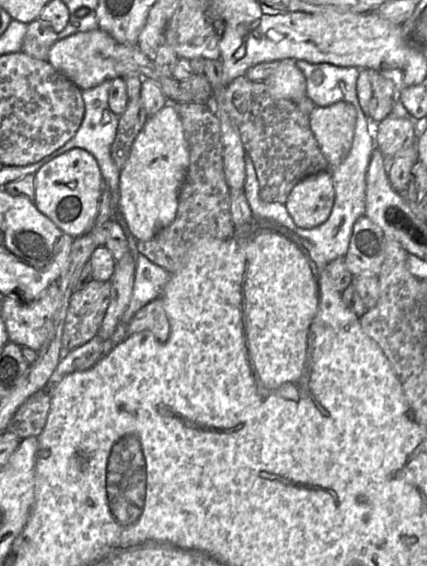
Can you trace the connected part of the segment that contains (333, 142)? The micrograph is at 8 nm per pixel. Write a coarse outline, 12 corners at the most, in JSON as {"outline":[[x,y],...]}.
{"outline":[[315,106],[310,128],[330,168],[353,143],[355,109]]}

